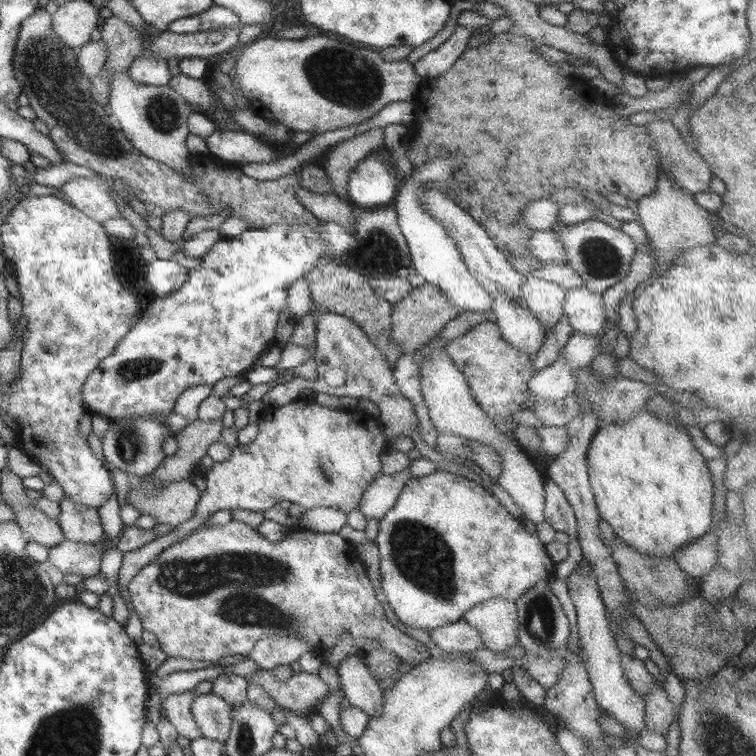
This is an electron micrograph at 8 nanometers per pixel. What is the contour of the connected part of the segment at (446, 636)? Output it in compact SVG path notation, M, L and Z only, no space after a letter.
M463 618L429 632L432 642L444 652L468 653L483 647L480 633Z

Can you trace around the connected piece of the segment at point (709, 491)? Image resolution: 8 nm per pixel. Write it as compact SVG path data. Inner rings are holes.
M644 408L644 411L638 411L636 415L632 416L630 421L616 423L616 425L602 426L591 440L587 452L589 482L592 487L595 502L597 503L597 509L599 510L599 518L606 520L606 522L612 526L612 530L614 530L617 538L620 538L623 544L635 548L640 554L665 556L665 558L674 557L675 552L682 550L693 540L704 536L712 528L714 486L712 475L707 467L707 461L708 460L698 452L698 449L694 447L694 443L692 443L685 426L682 426L681 422L668 423L666 421L660 421L660 419L656 419L652 413L648 413L647 408Z

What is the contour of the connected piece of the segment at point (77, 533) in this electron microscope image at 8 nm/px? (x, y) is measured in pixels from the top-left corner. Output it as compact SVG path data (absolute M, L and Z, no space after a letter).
M64 496L59 503L61 511L56 518L66 540L98 544L106 539L100 524L98 508L88 508L74 503Z

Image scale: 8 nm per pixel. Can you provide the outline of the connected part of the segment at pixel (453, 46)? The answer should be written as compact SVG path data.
M458 25L452 35L437 49L421 57L414 65L415 71L422 79L437 77L445 72L460 58L466 50L467 42L471 38L471 33L465 33Z

